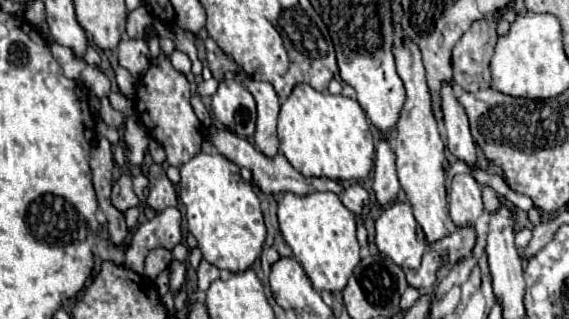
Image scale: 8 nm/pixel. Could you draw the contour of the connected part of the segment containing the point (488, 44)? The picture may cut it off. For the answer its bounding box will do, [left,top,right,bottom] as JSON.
[452,19,498,91]

